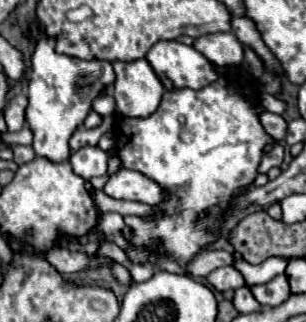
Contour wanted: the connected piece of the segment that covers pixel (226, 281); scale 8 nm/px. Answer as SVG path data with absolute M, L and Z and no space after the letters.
M227 265L227 267L219 267L219 269L211 271L205 279L207 279L207 283L209 283L215 291L219 291L219 293L235 291L235 289L239 289L239 287L243 287L243 285L245 285L243 275L241 275L237 269L229 267L229 265Z

